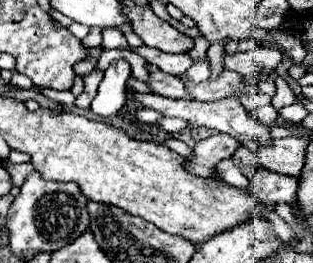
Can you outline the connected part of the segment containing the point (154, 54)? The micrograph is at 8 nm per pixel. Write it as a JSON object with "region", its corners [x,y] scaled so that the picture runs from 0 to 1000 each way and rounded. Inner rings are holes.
{"region":[[[457,171],[457,179],[412,179],[419,194],[431,194],[431,202],[444,202],[457,224],[470,224],[482,247],[495,247],[495,255],[508,255],[514,270],[527,270],[527,278],[546,278],[546,285],[578,285],[578,278],[591,278],[604,255],[610,255],[610,217],[597,209],[597,202],[585,202],[585,209],[553,209],[553,202],[521,202],[521,194],[508,194],[508,186],[482,186],[482,179],[470,179],[470,171]]]}

